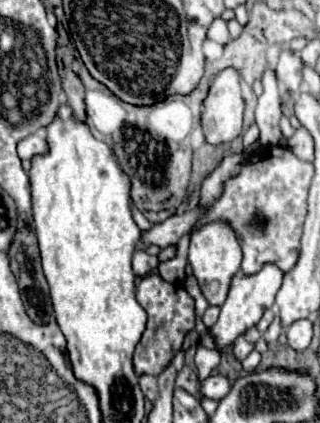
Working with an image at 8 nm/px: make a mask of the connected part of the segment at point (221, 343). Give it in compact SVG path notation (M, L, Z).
M265 265L259 273L255 275L237 275L231 283L229 295L225 299L225 303L221 305L221 313L219 319L215 321L215 325L209 329L215 341L215 349L221 353L227 345L231 345L239 335L243 335L249 327L257 325L257 321L261 319L263 311L273 307L275 303L275 295L281 287L283 281L283 273L279 271L277 265Z

